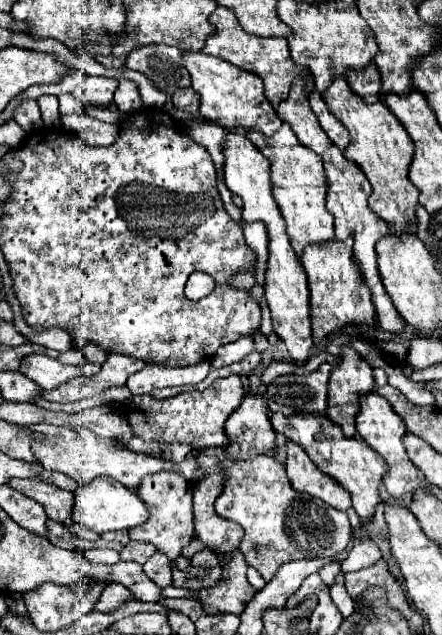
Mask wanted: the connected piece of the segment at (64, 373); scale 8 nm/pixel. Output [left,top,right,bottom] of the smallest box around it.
[20,355,78,389]

